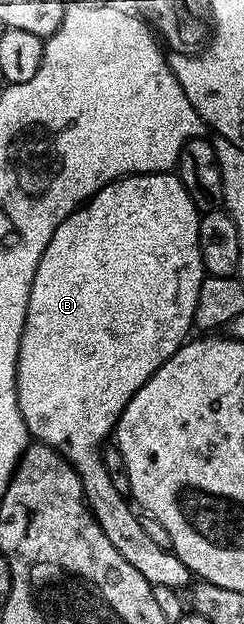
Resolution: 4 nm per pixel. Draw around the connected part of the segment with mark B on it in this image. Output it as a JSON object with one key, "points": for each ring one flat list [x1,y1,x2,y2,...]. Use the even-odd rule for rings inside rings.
{"points":[[173,172,138,173,134,177,121,177,118,181,105,185,96,196,81,205,72,215,68,215,68,219,64,219,64,223,60,223,60,227,56,227,56,235,52,235,48,247,44,247,44,255,40,255,40,263,36,267,36,275,32,279,32,291,26,308,26,322,20,339,18,366,16,367,16,395,20,403,20,415,24,415,24,423,28,427,31,438,35,442,55,449,76,470,86,496,86,506,89,507,90,514,96,519,96,523,100,523,100,531,104,531,104,535,108,535,112,547,116,547,116,551,120,551,120,555,124,555,124,559,128,559,128,563,132,563,132,567,136,567,136,571,140,571,140,575,144,575,144,579,149,585,170,588,175,591,182,591,182,588,185,590,191,584,190,569,184,567,182,560,173,551,162,549,148,535,148,531,144,531,142,517,136,512,135,506,127,500,124,494,116,491,116,487,108,475,108,467,104,467,102,462,100,450,107,440,105,437,109,433,111,436,115,432,120,415,124,411,124,407,128,407,132,395,136,395,136,391,140,391,140,387,144,387,144,383,148,383,150,376,191,336,190,329,192,330,194,325,196,299,200,299,200,287,204,276,200,243,198,242,199,220,200,210,194,206,194,200,188,195,182,180]]}

